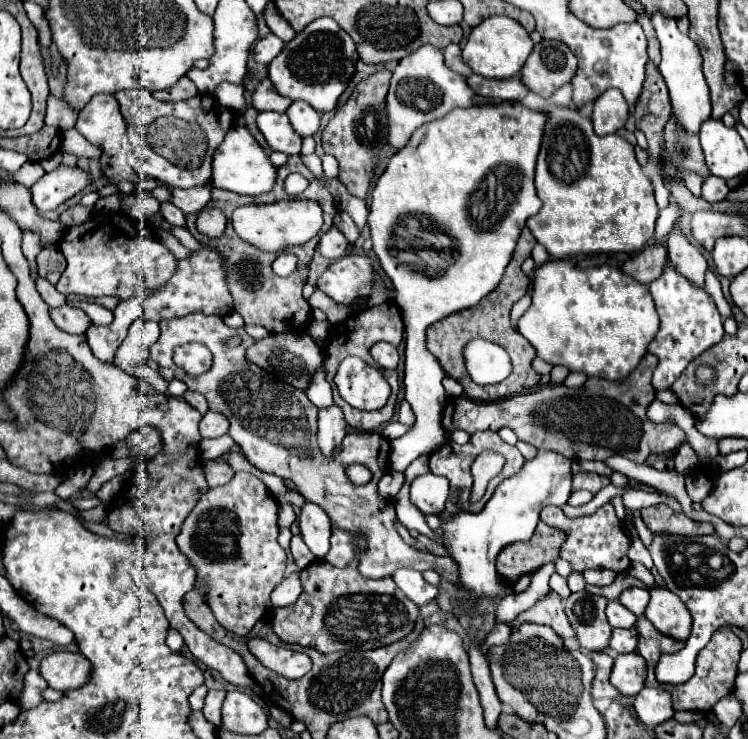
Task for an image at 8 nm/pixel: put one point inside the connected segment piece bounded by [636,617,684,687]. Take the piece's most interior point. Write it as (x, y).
(651, 645)

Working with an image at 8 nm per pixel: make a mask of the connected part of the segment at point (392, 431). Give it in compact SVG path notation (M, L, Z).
M392 421L392 423L388 423L382 431L380 431L380 435L384 435L386 439L396 439L396 437L402 437L404 433L408 433L410 431L410 427L406 427L406 425L402 425L402 423L398 423L398 421Z

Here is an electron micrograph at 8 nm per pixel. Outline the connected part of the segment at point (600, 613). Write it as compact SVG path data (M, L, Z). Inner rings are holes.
M588 591L572 593L564 601L564 611L576 631L578 645L588 653L610 651L608 641L612 635L612 627L604 615L606 603L608 599L592 595Z

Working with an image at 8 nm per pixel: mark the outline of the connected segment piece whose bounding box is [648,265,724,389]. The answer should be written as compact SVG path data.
M672 265L658 281L652 281L648 289L660 315L660 331L648 345L648 353L658 357L658 367L654 369L652 385L660 389L670 389L694 357L698 357L702 351L716 345L724 337L722 317L714 301L702 289L696 289L688 279L684 279Z

